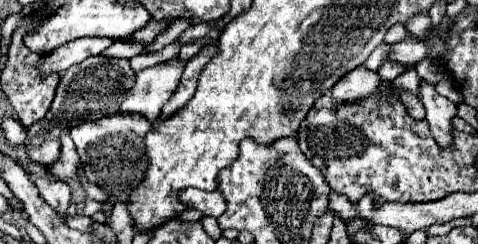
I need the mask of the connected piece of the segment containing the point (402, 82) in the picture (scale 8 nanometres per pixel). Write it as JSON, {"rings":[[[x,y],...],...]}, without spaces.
{"rings":[[[409,68],[405,74],[401,74],[401,76],[395,80],[395,84],[391,84],[391,86],[393,86],[397,92],[399,92],[401,88],[405,88],[405,90],[411,90],[413,94],[417,94],[419,76],[414,68]]]}

